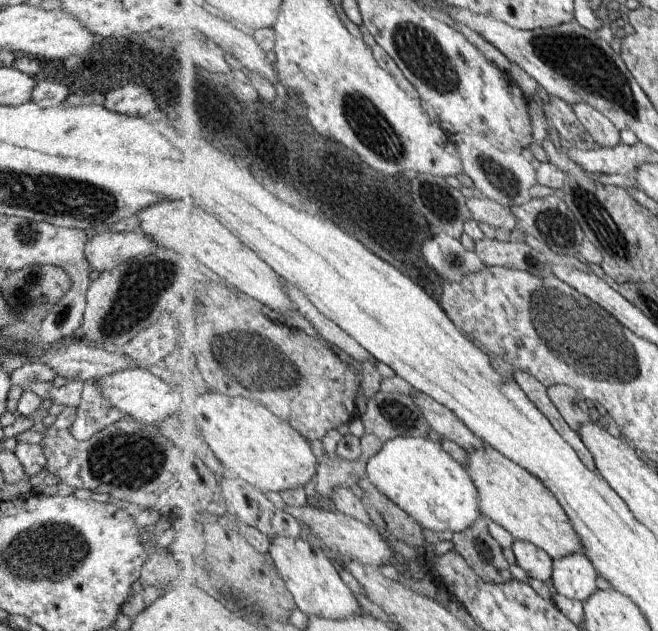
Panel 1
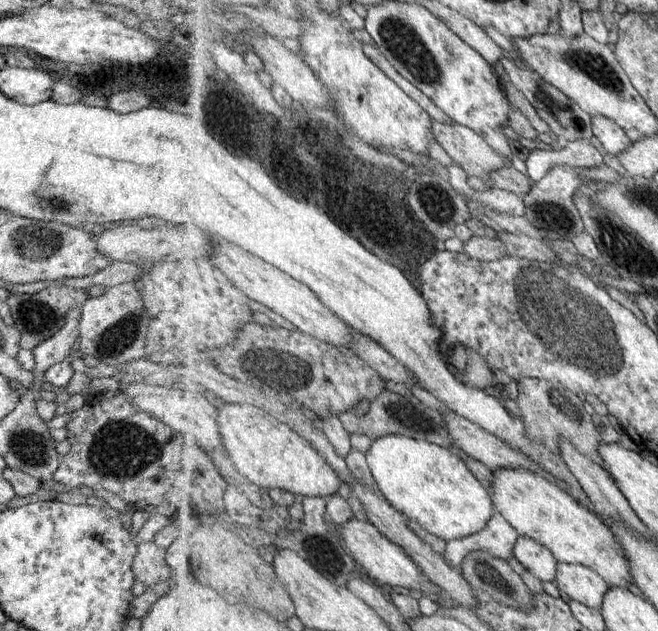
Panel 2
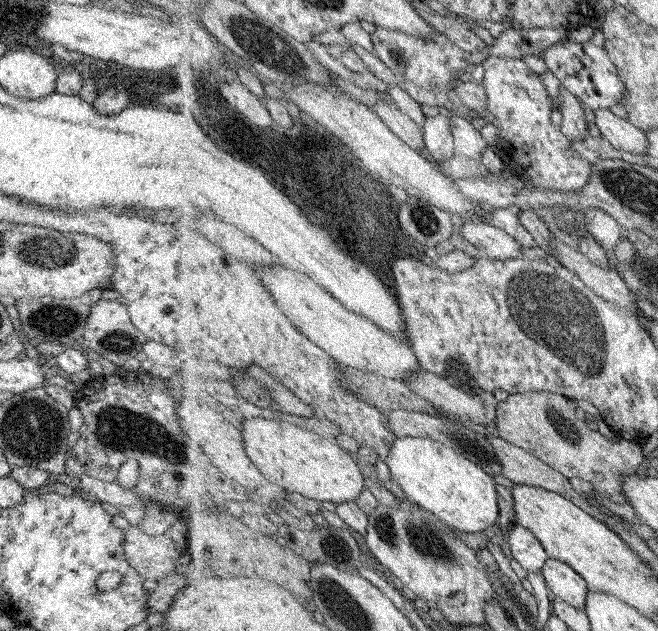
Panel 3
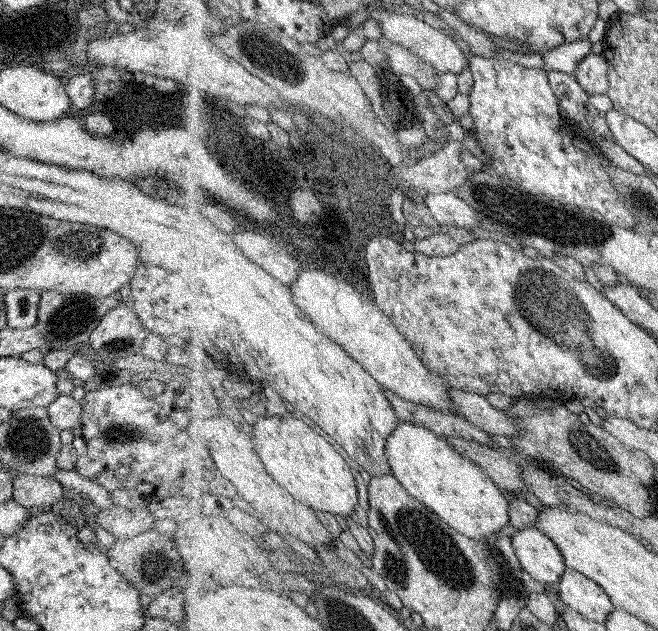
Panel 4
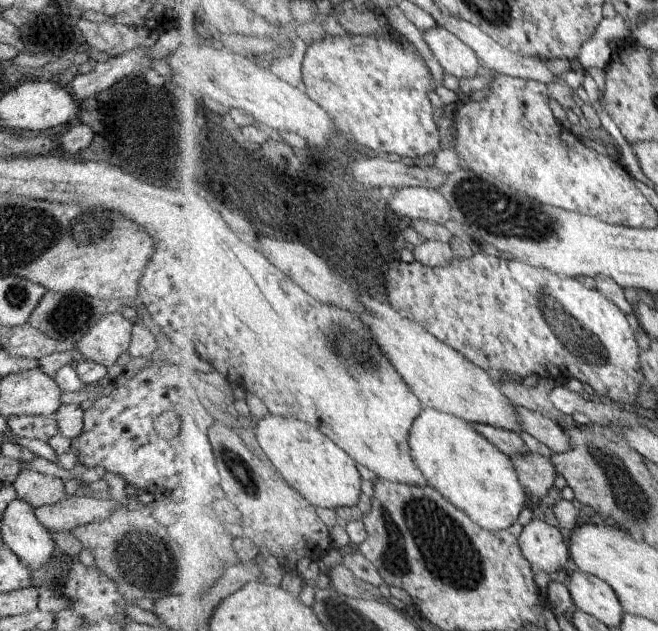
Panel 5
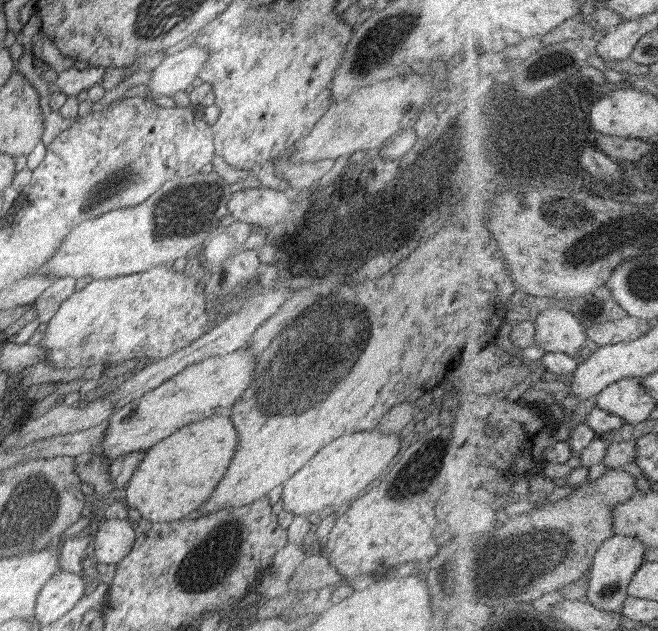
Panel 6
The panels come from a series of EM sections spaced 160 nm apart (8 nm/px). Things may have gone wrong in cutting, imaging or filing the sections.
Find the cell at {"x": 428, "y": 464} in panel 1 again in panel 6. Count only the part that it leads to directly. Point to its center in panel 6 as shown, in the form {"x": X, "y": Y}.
{"x": 173, "y": 480}

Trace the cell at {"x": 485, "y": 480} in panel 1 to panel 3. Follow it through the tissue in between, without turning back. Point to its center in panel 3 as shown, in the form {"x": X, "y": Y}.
{"x": 569, "y": 533}

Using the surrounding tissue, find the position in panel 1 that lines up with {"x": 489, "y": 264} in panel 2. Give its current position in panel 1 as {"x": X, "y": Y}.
{"x": 488, "y": 267}

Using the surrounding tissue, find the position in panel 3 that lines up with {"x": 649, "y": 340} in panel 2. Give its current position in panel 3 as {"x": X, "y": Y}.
{"x": 648, "y": 350}

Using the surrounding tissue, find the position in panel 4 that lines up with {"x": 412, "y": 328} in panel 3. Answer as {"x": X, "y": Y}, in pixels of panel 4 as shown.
{"x": 399, "y": 316}

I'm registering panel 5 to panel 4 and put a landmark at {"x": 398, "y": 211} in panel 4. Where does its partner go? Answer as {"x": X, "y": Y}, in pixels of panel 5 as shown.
{"x": 403, "y": 213}

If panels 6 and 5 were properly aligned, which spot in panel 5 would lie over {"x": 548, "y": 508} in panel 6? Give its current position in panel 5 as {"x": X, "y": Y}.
{"x": 110, "y": 507}

